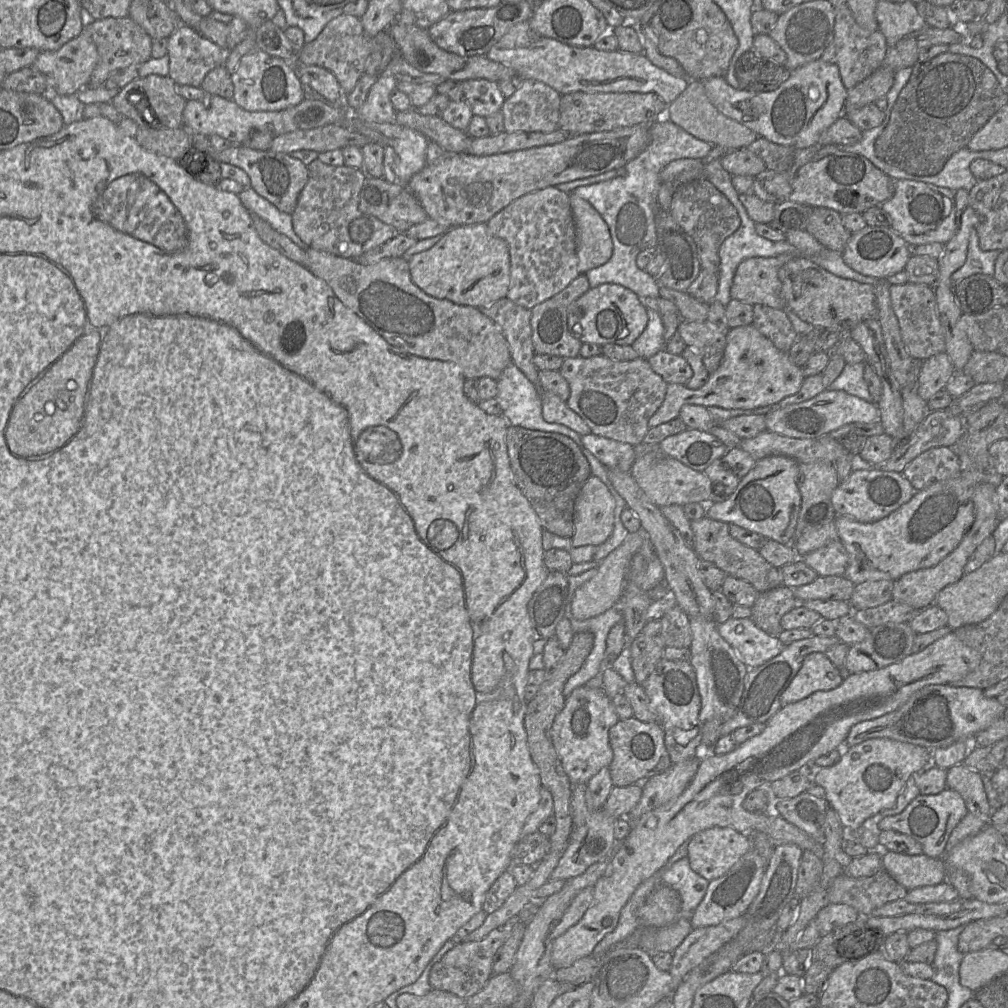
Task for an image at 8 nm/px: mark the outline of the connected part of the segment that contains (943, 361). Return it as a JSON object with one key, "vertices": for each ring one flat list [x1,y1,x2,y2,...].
{"vertices":[[946,352,923,360,919,364,918,394,928,402,935,393,944,390,955,373,955,368]]}

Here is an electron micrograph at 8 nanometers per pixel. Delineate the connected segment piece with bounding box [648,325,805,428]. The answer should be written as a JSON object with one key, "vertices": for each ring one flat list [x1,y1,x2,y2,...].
{"vertices":[[747,325,730,328,726,334,726,348,718,369,710,373,707,382,699,389,693,390,682,384,669,383,665,398,658,410,649,419,648,425,649,428,652,428,679,417,680,409,685,404,704,407,717,406,724,409,754,409,771,405,797,393,804,379,801,367,790,360,788,353,777,349,771,340,762,335,755,327]]}

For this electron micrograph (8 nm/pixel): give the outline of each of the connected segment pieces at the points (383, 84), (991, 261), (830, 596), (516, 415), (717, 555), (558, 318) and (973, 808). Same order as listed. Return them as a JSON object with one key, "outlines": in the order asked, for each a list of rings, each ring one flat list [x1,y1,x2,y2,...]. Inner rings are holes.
{"outlines":[[[385,71,379,75,366,101,356,110,360,118,365,122,396,123,396,110,390,101,390,93,396,85,397,79,391,73]],[[973,228,967,251,967,259,964,265,952,274,953,285,974,274,985,274,993,276,995,262,1001,251,983,251,979,246,979,238]],[[817,576,811,583,794,588,799,603,807,600,850,601,855,584,842,576]],[[512,361,497,379,498,393,495,397,502,408,502,415,509,425,521,426,530,430,555,432,571,438,579,444,581,435,565,425,546,422,542,415,542,398,540,390,526,377,526,375]],[[704,515,698,520,691,521,691,530,693,532,693,549,699,558,713,563,727,576,750,583,759,593,783,585,781,568,770,564,759,553,759,550,746,546,735,539,730,534,729,524,726,522,717,521]],[[579,274,566,288,536,305,531,310,532,342,535,353,571,358,580,356,582,341,574,337,567,323,568,308,576,299,590,289,589,281,585,274]],[[964,763,947,769,947,787,957,791,965,801,967,810,974,815,986,815,987,824,992,815,982,775]]]}

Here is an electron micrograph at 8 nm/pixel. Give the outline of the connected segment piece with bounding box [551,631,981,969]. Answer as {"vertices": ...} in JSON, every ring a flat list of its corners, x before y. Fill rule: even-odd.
{"vertices":[[952,631,922,651,912,653,899,662,876,670,851,673,838,687,832,690,816,691,800,701,783,705,766,722,766,727,760,734,739,744,727,754,710,753,704,755,699,762,697,772,683,793,668,804,642,815,636,823,632,824,627,837,617,843,609,858,605,873,593,887,593,903,575,925,552,941,551,962,554,968,569,967,578,959,592,955,598,943,616,928,621,910,637,887,660,870,675,854,679,846,704,829,716,826,732,828,746,834,763,832,776,844,795,844,802,850,810,850,822,858,822,845,778,815,774,811,772,803,767,806,765,811,750,812,745,810,743,801,747,794,758,787,769,786,771,782,797,771,804,765,811,765,816,758,833,749,844,747,847,735,855,724,878,718,898,709,913,693,925,686,951,684,961,680,976,670,980,662,980,653,965,645]]}

